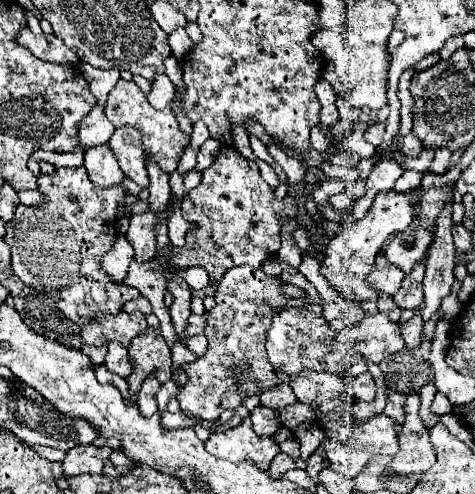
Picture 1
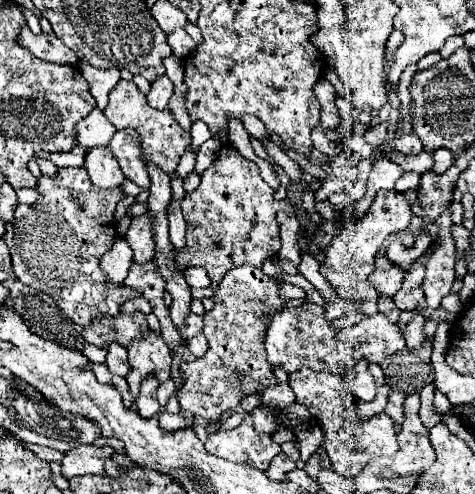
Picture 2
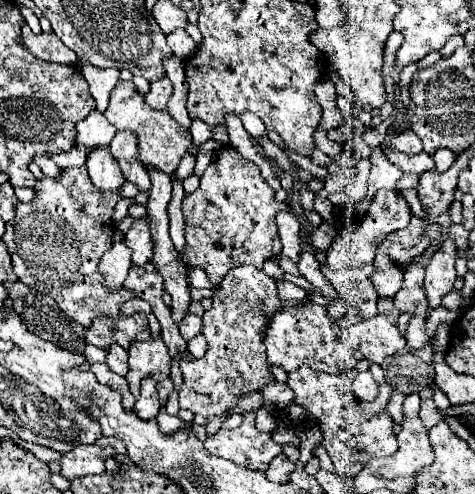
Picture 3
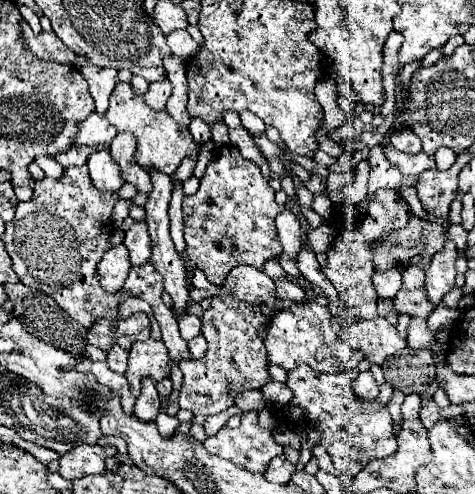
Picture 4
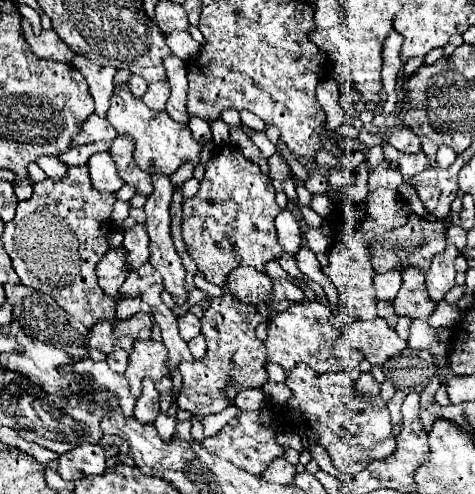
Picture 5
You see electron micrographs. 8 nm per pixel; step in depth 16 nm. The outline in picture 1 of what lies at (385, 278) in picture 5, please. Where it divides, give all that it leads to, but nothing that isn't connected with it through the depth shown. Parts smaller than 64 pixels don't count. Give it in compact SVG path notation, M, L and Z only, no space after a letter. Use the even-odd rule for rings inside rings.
M388 266L388 268L374 268L372 274L368 274L368 284L372 288L376 288L382 294L394 296L400 290L400 284L404 280L404 272L396 266Z

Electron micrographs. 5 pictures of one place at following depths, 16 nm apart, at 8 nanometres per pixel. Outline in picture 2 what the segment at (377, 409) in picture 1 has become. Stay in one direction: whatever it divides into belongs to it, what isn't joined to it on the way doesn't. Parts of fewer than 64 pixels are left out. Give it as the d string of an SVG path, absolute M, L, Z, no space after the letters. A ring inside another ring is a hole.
M384 384L378 388L376 398L372 402L364 402L358 399L358 406L356 406L358 416L374 416L374 414L385 412L390 391L390 386Z

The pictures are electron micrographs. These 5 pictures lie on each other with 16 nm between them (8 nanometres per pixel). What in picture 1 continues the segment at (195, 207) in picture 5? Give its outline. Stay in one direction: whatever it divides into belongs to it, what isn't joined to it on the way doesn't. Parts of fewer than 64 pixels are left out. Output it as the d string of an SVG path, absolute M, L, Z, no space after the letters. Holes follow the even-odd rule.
M220 148L214 164L202 172L202 182L196 190L188 192L182 198L182 214L184 220L190 222L190 226L198 226L194 232L194 242L192 236L188 238L186 246L174 248L174 264L178 268L188 268L188 266L202 266L206 268L208 276L212 282L220 282L224 272L228 272L234 266L250 264L254 268L260 268L262 262L270 256L274 256L280 250L280 222L278 214L284 212L288 216L296 216L296 206L284 200L274 198L274 190L262 180L258 166L252 160L246 160L244 156L238 154L236 148Z

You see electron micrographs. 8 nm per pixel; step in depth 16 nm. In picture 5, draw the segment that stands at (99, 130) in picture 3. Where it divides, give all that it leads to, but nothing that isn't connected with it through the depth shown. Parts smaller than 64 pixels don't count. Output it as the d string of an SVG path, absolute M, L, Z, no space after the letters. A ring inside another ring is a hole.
M92 114L82 124L82 132L76 138L72 138L72 146L90 144L90 142L96 142L96 140L114 140L114 138L116 138L116 130L106 120Z

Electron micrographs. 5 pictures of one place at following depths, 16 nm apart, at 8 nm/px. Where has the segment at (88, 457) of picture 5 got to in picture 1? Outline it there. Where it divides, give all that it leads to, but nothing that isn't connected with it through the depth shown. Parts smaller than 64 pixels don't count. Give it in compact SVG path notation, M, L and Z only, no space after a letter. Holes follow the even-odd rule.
M76 446L66 452L62 460L62 474L66 478L78 474L102 474L104 460L108 460L112 448L98 448L98 446Z

